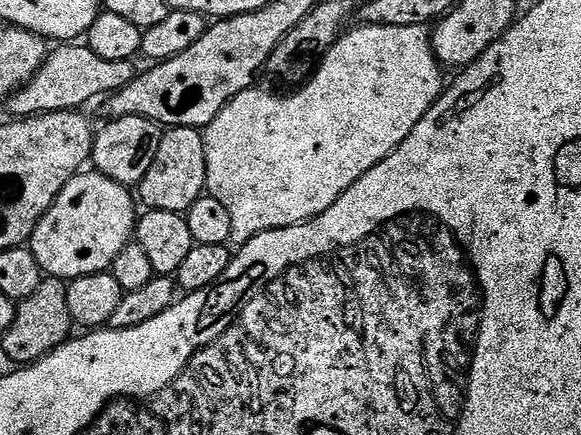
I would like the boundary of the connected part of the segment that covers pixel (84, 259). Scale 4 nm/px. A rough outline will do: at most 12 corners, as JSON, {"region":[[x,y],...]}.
{"region":[[80,172],[36,224],[43,275],[105,274],[135,237],[135,195]]}

